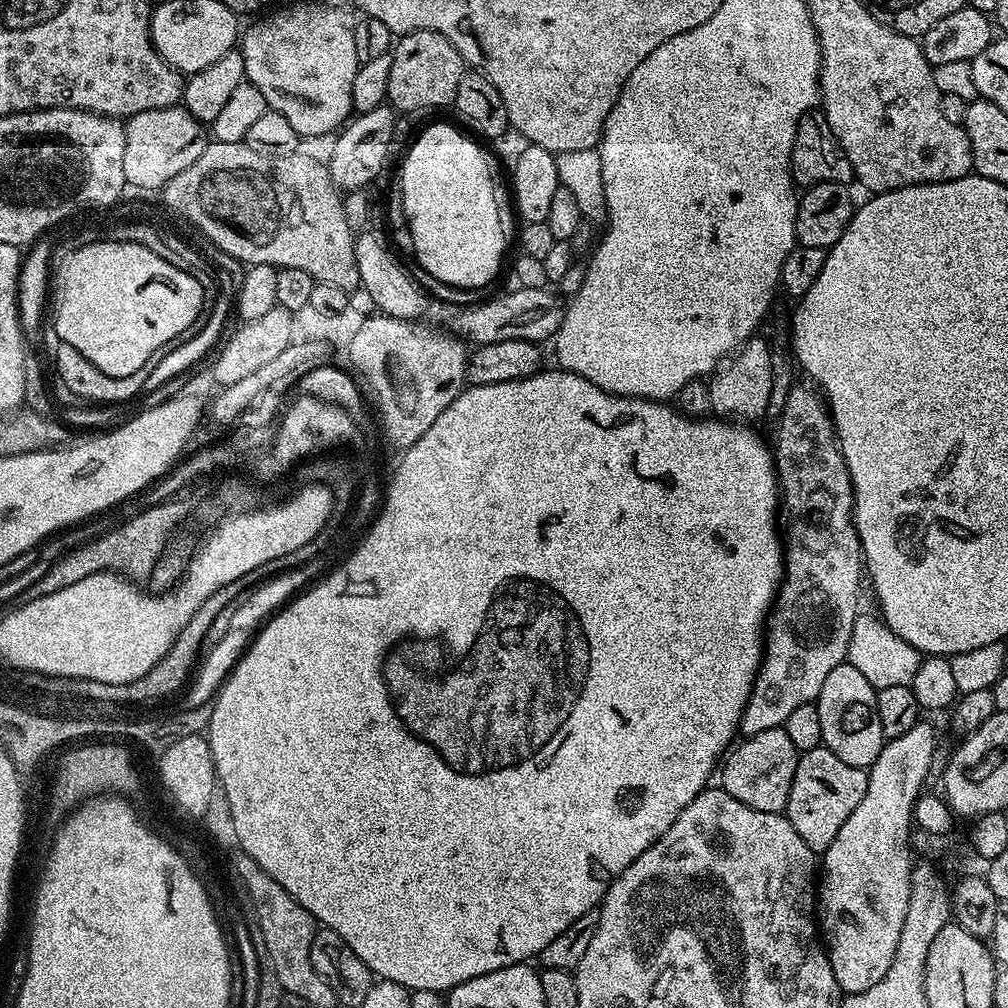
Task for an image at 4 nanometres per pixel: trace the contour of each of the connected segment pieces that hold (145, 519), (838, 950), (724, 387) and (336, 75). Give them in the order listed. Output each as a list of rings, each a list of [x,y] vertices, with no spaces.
[[[171,498],[152,507],[145,507],[145,512],[140,512],[137,516],[130,517],[125,524],[102,533],[97,540],[89,539],[79,547],[65,551],[51,564],[42,579],[21,590],[18,597],[19,603],[29,604],[46,594],[58,594],[58,590],[66,586],[74,586],[74,582],[82,582],[84,576],[95,572],[126,570],[126,572],[142,574],[145,578],[151,577],[151,572],[155,570],[156,563],[159,562],[160,555],[168,544],[168,535],[171,532],[175,533],[179,524],[189,519],[188,511],[192,508],[191,502],[178,499]]]
[[[927,722],[910,726],[902,738],[888,740],[872,767],[867,769],[868,789],[866,794],[862,794],[862,802],[854,806],[854,814],[846,818],[834,842],[830,842],[828,849],[822,853],[823,871],[818,876],[818,928],[841,993],[870,990],[870,986],[874,986],[874,982],[879,982],[886,970],[890,970],[890,962],[894,962],[898,938],[902,938],[902,922],[906,922],[910,906],[914,867],[910,839],[914,829],[912,811],[916,799],[925,791],[924,779],[932,768],[935,756],[936,732]]]
[[[753,338],[740,345],[735,355],[721,360],[707,377],[710,406],[717,417],[752,422],[748,420],[756,420],[767,413],[772,385],[772,350],[767,339],[760,339]]]
[[[292,4],[258,21],[256,28],[248,28],[245,32],[243,29],[238,51],[246,62],[247,83],[262,90],[262,98],[266,98],[269,109],[280,112],[282,118],[294,126],[297,137],[335,133],[353,115],[352,83],[361,63],[354,50],[354,16],[345,8],[340,4]]]

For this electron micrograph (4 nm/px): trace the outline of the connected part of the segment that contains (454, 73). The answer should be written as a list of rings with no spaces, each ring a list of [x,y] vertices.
[[[430,30],[405,32],[395,41],[390,53],[390,82],[387,103],[404,112],[420,112],[423,108],[444,108],[456,99],[458,82],[466,65],[458,50],[442,34]]]

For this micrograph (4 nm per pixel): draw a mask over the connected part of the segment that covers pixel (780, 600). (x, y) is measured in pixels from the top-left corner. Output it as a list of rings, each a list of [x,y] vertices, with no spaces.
[[[793,386],[778,418],[777,424],[780,425],[776,428],[774,459],[778,481],[778,524],[782,529],[784,545],[784,574],[776,590],[776,599],[772,601],[772,610],[768,613],[760,669],[756,671],[756,681],[740,719],[738,732],[744,738],[783,726],[798,706],[816,701],[830,670],[847,661],[850,630],[854,630],[854,622],[861,611],[862,553],[852,514],[856,500],[852,497],[850,470],[846,470],[846,462],[840,453],[827,400],[815,387],[807,387]]]

